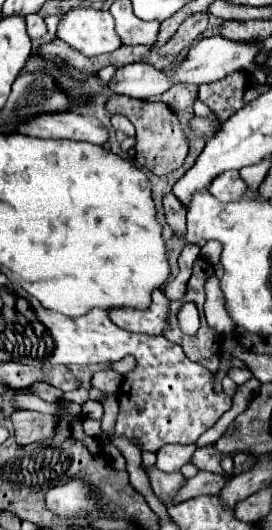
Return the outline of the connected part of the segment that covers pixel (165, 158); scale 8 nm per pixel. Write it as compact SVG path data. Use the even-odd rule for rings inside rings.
M110 95L106 101L106 109L110 115L126 115L130 123L136 127L136 145L134 145L136 163L150 169L154 175L168 175L184 163L188 155L188 137L182 131L176 111L168 103L162 101L148 103L124 95Z

